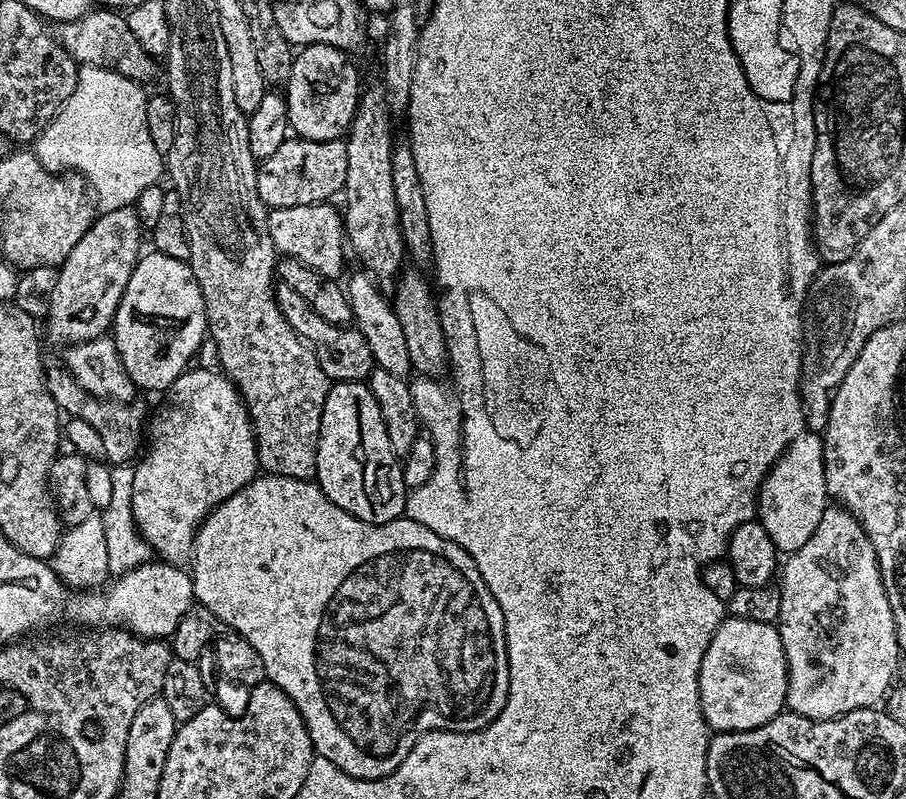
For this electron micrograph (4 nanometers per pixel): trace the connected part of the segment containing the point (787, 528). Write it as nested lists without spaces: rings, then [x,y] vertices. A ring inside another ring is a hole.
[[[805,430],[798,434],[798,438],[794,438],[794,442],[790,442],[790,446],[776,459],[760,484],[760,495],[756,498],[758,523],[766,530],[766,534],[770,534],[777,553],[791,554],[810,542],[810,534],[818,530],[818,522],[822,522],[822,514],[828,507],[830,497],[824,469],[824,441],[817,433]]]

